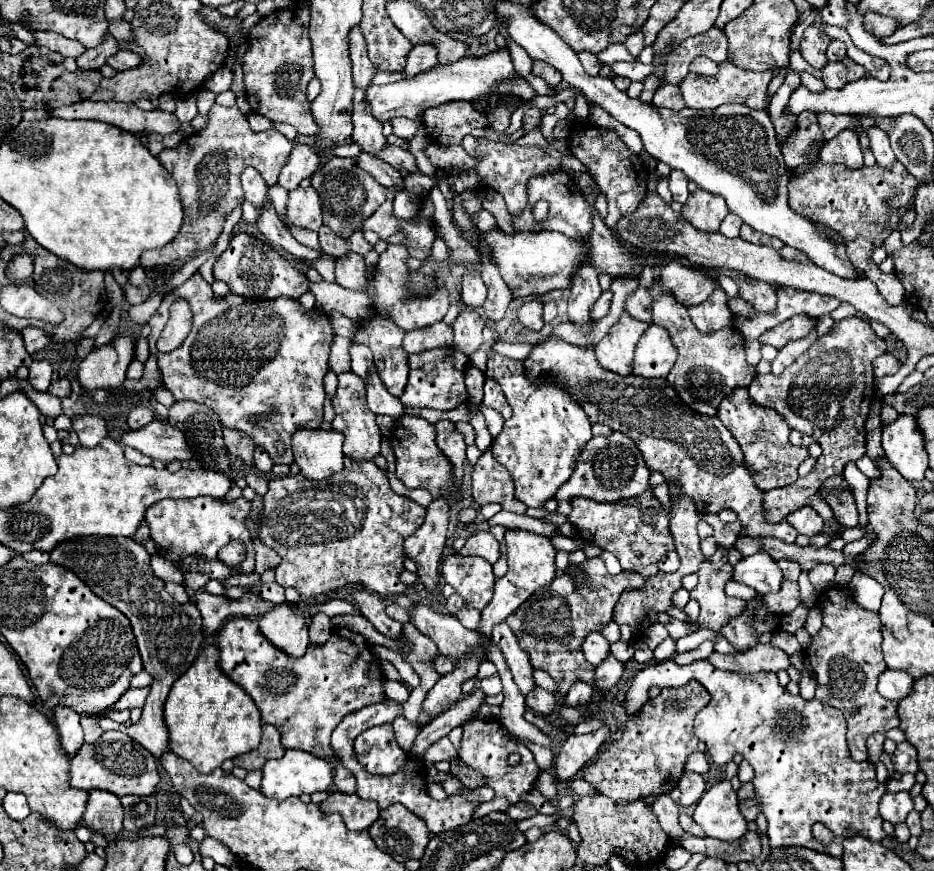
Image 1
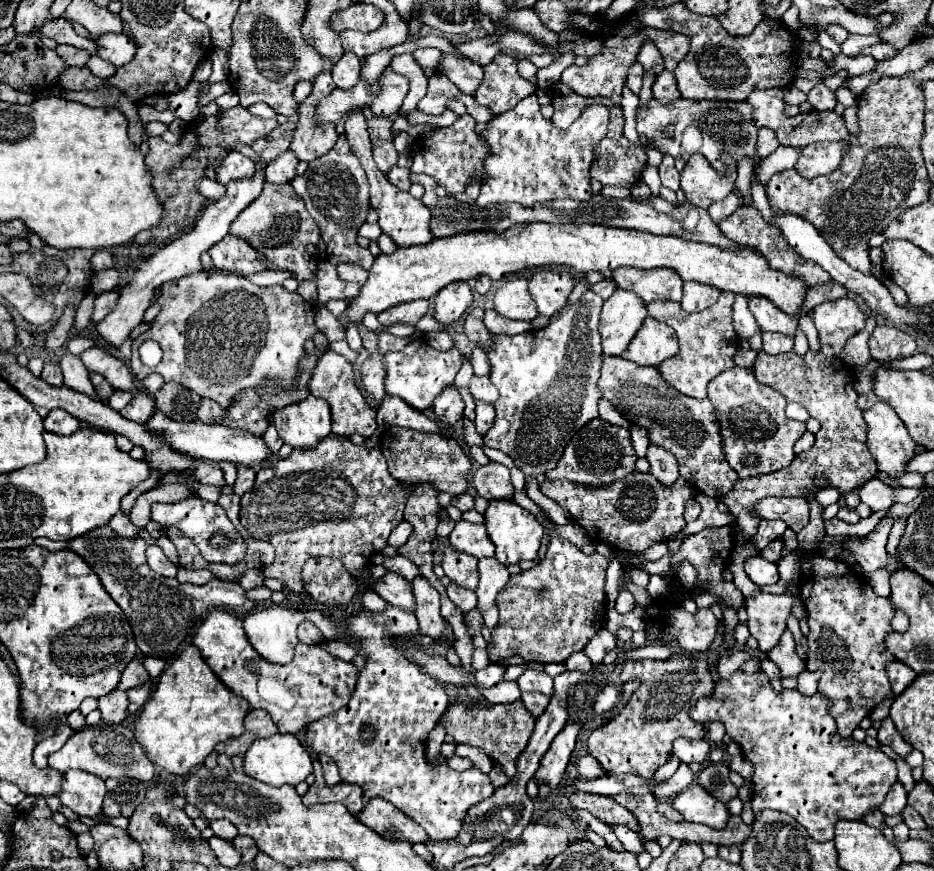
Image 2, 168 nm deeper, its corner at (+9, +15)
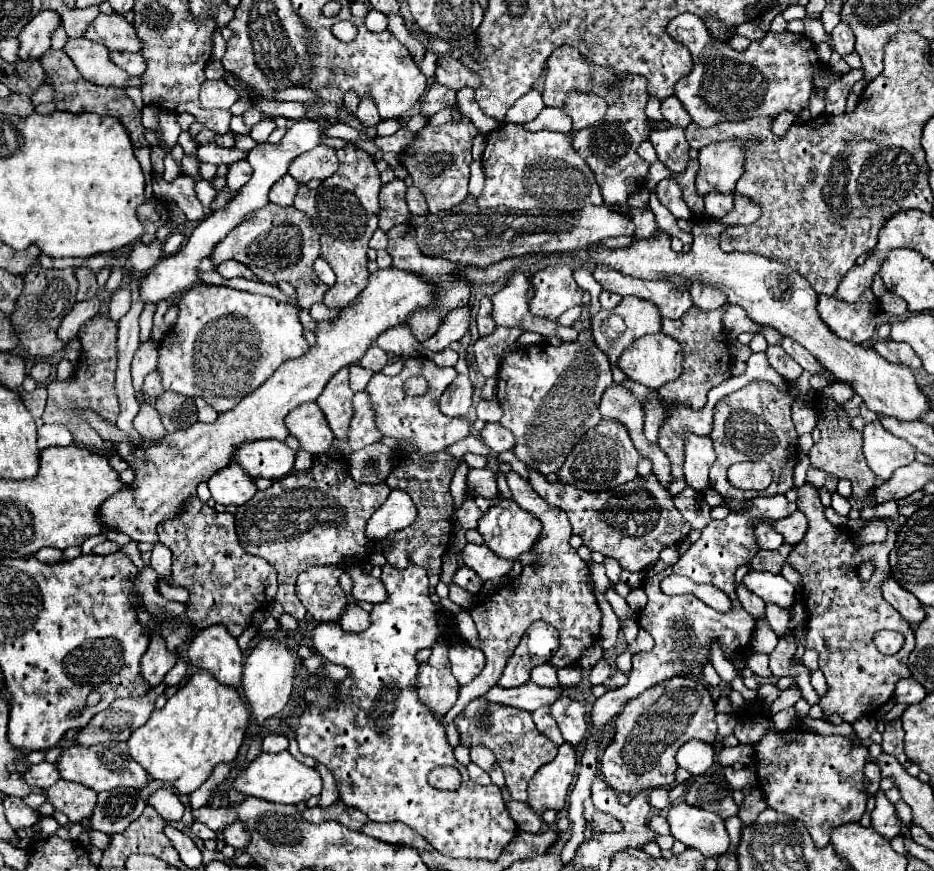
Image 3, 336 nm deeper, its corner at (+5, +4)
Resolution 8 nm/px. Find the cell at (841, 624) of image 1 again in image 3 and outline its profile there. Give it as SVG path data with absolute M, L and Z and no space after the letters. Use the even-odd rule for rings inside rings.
M808 483L802 485L798 489L800 499L798 499L798 509L808 517L808 533L806 537L794 545L792 553L788 555L786 561L790 561L794 565L794 569L800 571L802 575L802 595L804 595L804 603L808 609L808 633L806 633L806 647L816 649L820 653L820 671L826 677L826 685L828 691L826 695L820 697L820 707L824 711L824 721L830 723L832 715L840 715L846 723L854 723L860 717L866 715L876 715L878 709L888 703L892 699L894 693L894 685L898 679L902 677L910 677L906 659L910 655L910 651L914 649L914 633L908 627L906 619L900 619L900 613L882 597L880 593L880 583L882 579L890 573L888 567L888 553L894 547L896 541L896 533L888 533L884 543L872 543L866 547L854 547L852 545L852 537L846 533L846 529L834 527L826 517L824 517L824 505L820 503L818 491L814 487L810 487ZM866 559L874 559L876 561L876 571L874 577L870 579L870 583L862 583L856 575L858 575L858 565L864 563ZM882 629L892 629L904 635L906 645L896 653L896 655L880 655L880 651L874 645L874 635Z

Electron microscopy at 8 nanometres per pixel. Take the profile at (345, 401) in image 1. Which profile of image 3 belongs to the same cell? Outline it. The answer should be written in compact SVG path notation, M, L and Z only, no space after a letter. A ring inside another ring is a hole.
M344 367L326 383L322 395L316 399L338 441L348 441L348 427L352 421L352 397L354 391L348 385L348 369Z

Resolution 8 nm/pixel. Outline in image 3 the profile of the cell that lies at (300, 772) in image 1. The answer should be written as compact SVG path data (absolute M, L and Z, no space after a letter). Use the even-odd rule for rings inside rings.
M280 751L280 753L260 753L236 779L234 787L242 795L252 795L260 797L266 801L274 803L300 803L308 801L312 795L320 795L322 789L322 779L316 769L310 769L296 761L290 751Z

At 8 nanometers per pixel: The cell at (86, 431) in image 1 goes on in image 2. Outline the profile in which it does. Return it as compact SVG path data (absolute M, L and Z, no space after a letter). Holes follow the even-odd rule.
M50 410L48 416L44 418L44 430L52 434L68 436L68 434L74 434L78 428L80 428L80 420L76 420L64 410Z

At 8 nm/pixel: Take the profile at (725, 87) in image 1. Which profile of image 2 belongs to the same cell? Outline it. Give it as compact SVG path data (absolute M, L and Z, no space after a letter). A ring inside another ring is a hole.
M684 2L672 4L668 8L644 8L640 12L644 26L661 30L683 28L690 38L690 52L674 70L678 80L678 90L686 100L726 100L742 102L754 90L768 88L788 88L794 82L798 68L798 36L782 22L764 18L752 34L732 36L728 34L716 18L694 14Z

